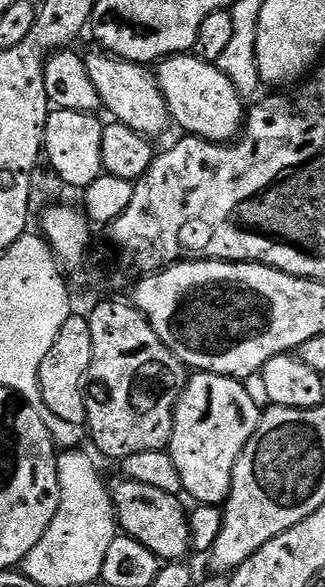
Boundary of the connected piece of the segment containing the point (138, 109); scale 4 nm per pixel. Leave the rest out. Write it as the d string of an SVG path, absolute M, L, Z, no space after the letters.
M98 53L99 55L87 55L86 65L89 78L99 94L100 104L111 114L110 118L116 123L129 125L137 133L148 137L156 137L168 126L172 126L173 120L165 97L159 88L156 72L150 66L141 63L130 63L110 53Z

